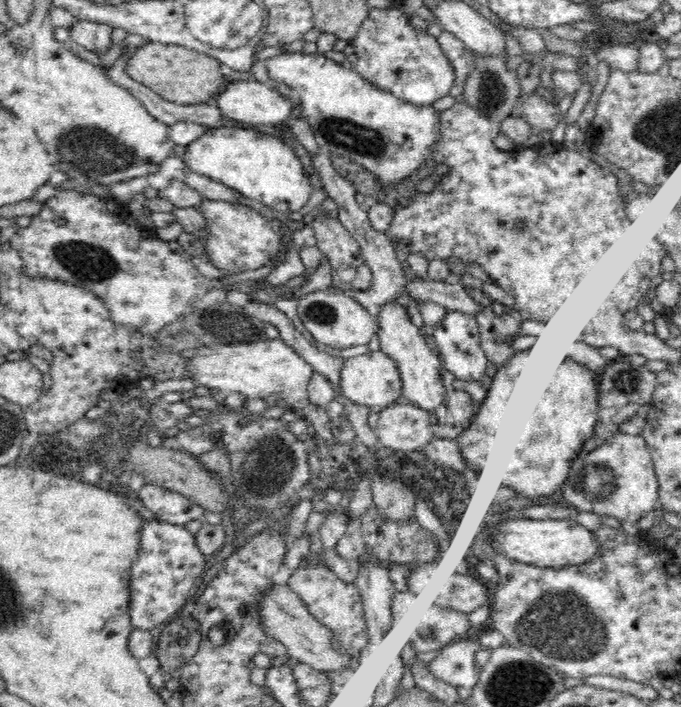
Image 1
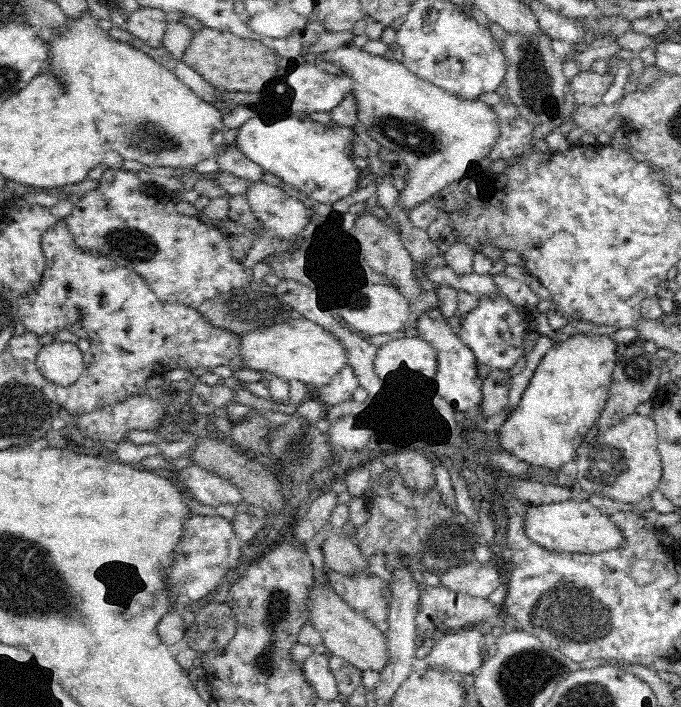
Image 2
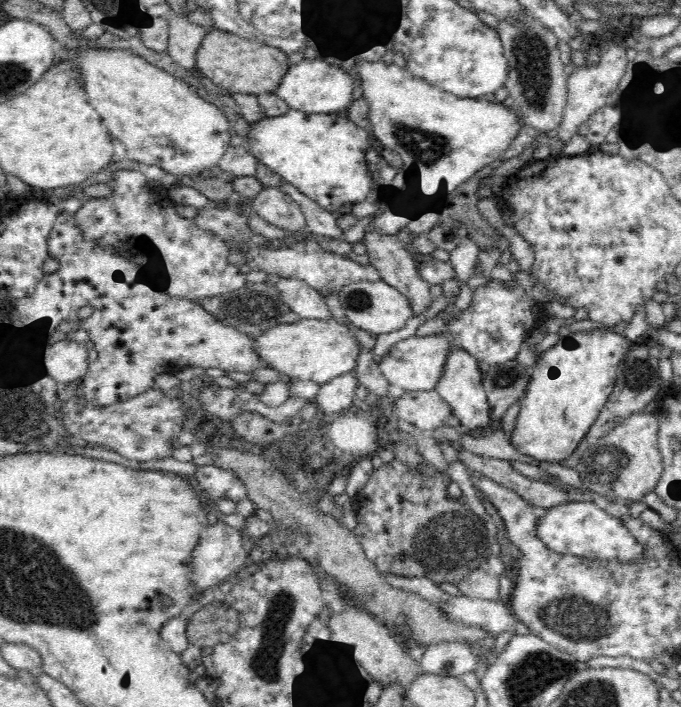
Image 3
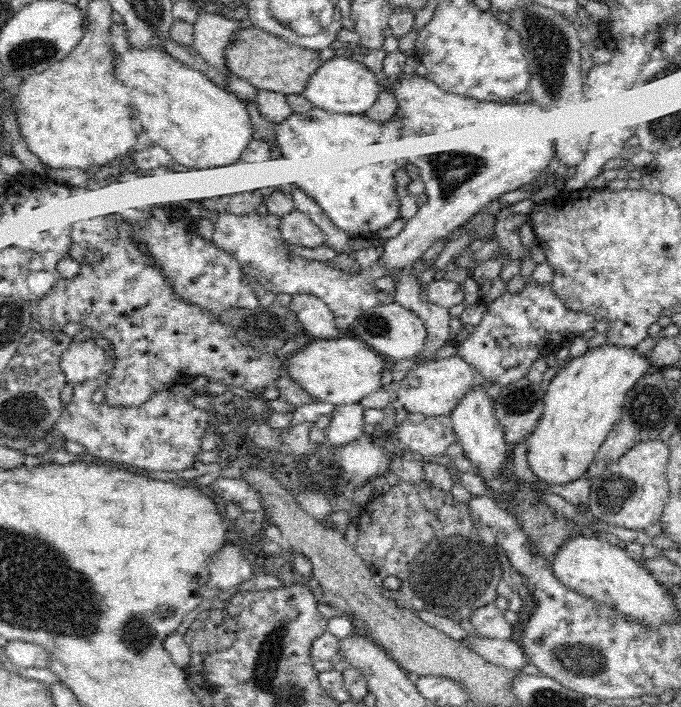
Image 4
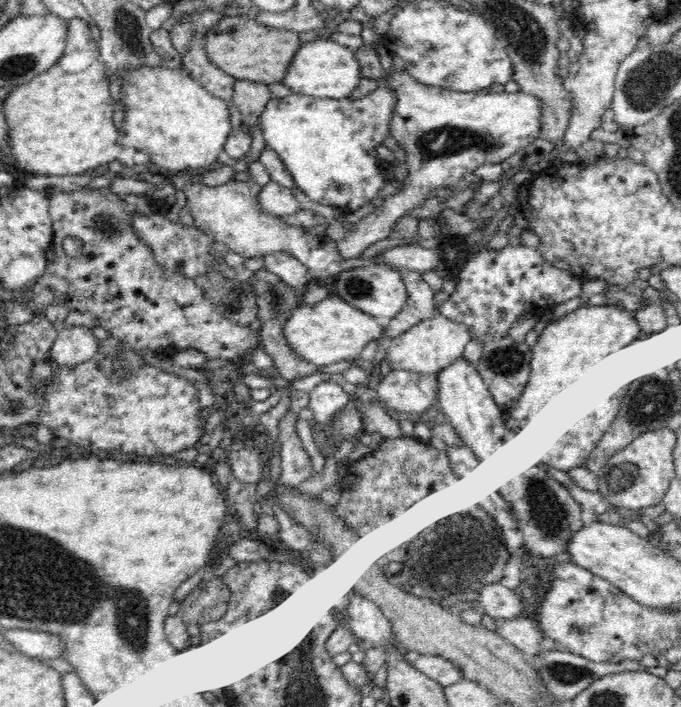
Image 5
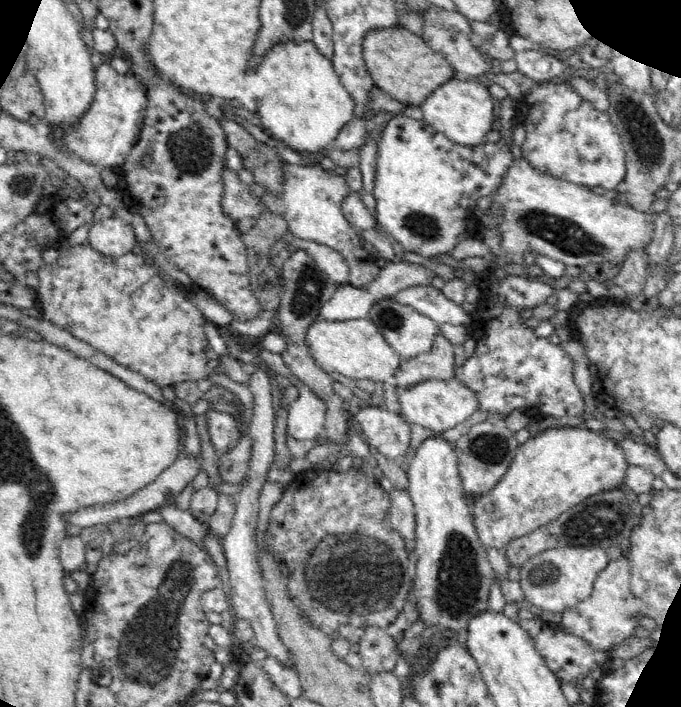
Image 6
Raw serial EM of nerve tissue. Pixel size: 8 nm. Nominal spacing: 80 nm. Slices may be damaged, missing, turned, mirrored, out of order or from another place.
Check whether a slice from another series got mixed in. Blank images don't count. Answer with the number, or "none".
none

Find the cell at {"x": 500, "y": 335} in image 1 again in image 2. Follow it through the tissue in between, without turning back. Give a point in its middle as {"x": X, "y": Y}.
{"x": 518, "y": 292}

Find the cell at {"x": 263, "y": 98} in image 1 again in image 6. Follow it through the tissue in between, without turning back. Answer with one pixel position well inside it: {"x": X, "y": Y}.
{"x": 463, "y": 112}

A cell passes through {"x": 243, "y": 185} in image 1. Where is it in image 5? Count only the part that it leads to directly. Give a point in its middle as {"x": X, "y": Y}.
{"x": 328, "y": 145}

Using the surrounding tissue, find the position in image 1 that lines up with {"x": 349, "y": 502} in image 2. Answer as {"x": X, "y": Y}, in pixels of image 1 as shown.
{"x": 322, "y": 515}

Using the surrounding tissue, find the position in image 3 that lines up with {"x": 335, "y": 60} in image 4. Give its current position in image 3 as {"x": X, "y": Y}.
{"x": 314, "y": 58}

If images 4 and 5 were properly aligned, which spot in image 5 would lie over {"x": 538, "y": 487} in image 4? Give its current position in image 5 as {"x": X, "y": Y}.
{"x": 540, "y": 472}

